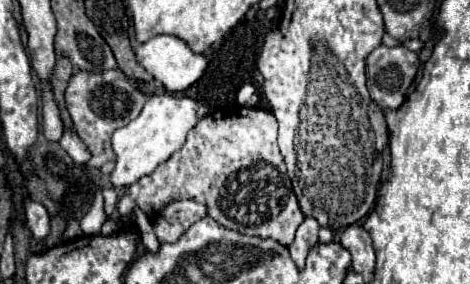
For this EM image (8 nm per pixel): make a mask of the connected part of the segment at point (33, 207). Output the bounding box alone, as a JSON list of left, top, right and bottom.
[23,200,49,240]

